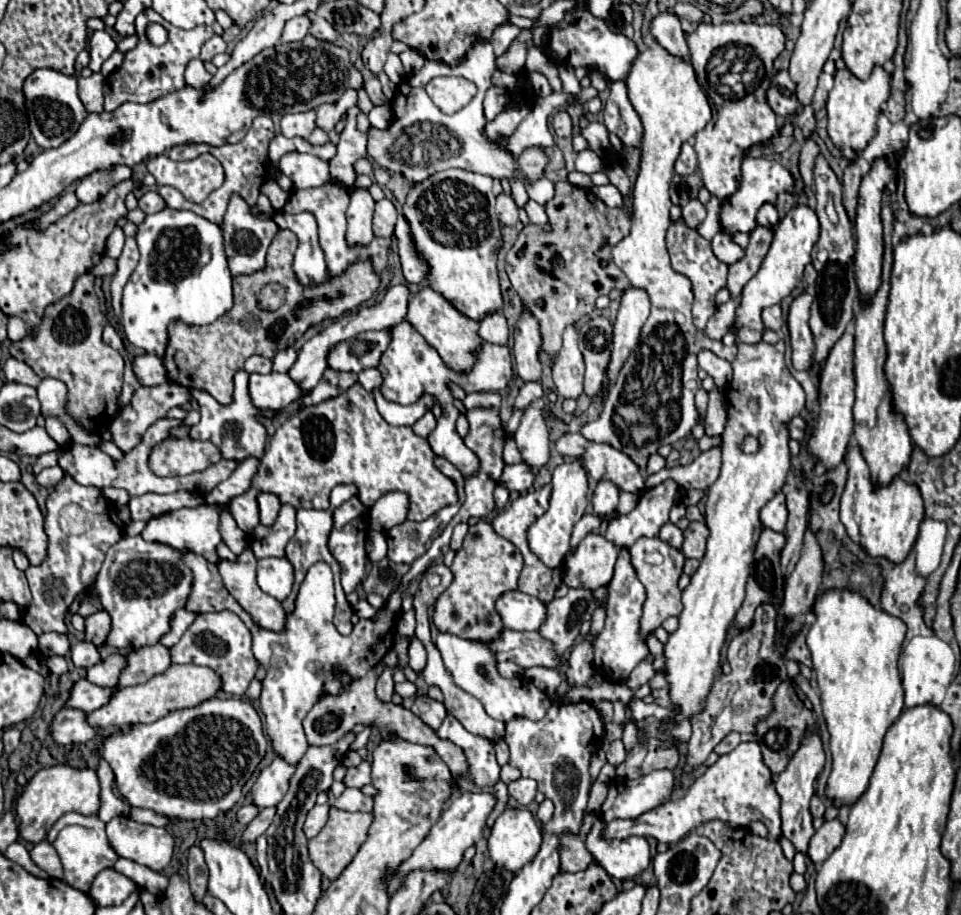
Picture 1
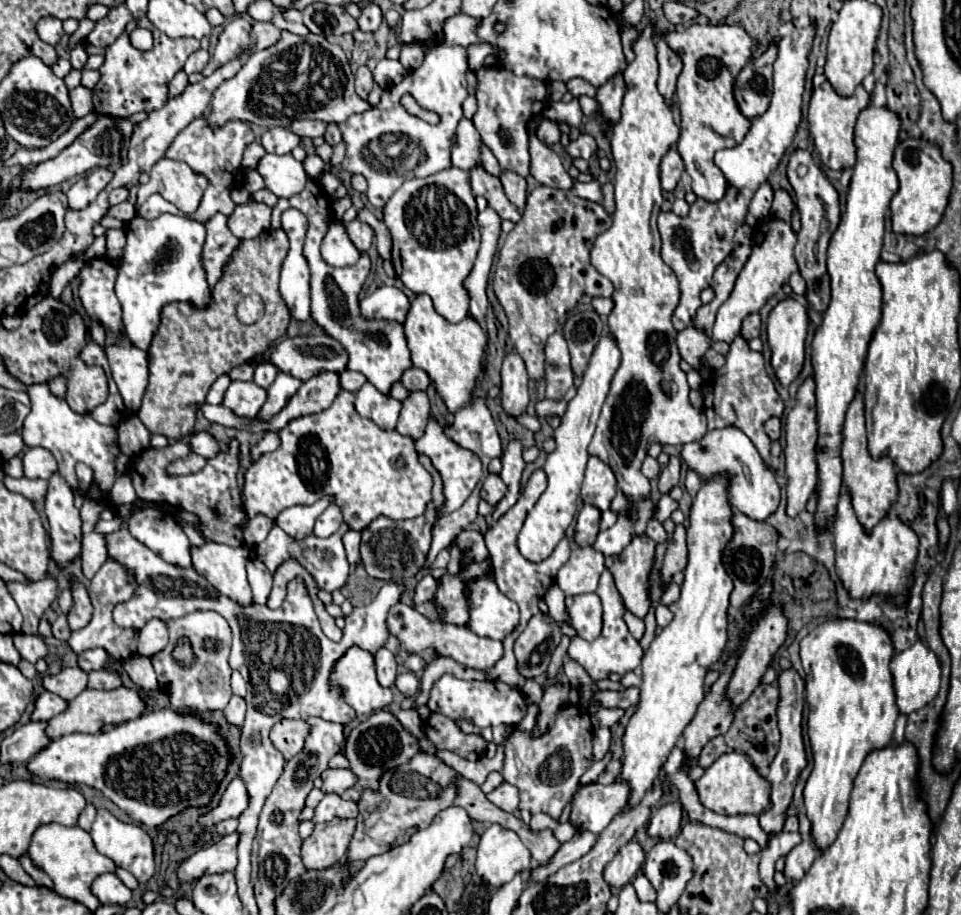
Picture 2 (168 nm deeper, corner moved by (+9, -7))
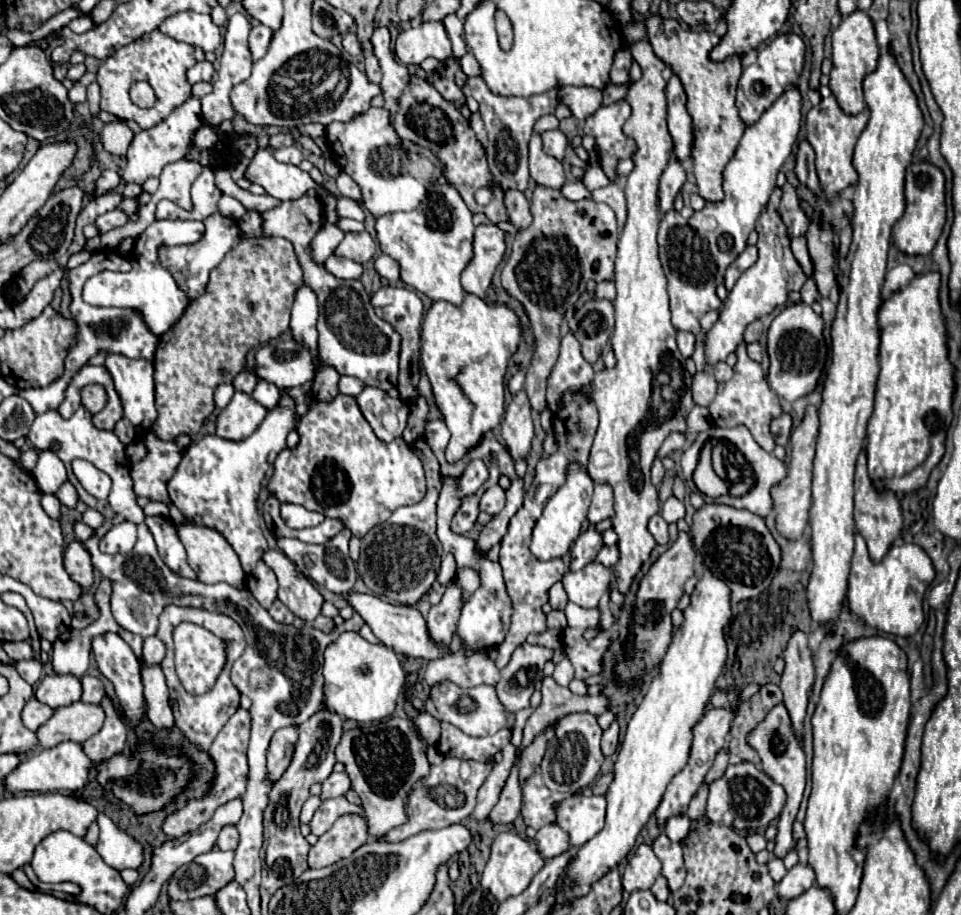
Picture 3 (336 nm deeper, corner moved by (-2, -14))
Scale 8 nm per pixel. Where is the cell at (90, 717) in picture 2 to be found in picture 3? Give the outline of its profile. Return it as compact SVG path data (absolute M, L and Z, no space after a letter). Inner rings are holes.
M75 702L55 710L55 716L39 728L37 738L43 748L53 748L61 742L85 742L95 736L105 722L105 710L99 704Z

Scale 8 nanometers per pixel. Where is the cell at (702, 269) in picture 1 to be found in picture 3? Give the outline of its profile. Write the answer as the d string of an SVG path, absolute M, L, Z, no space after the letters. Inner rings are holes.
M791 84L755 124L747 126L735 156L723 170L725 200L715 204L707 202L705 208L695 212L689 220L675 210L663 214L659 226L659 258L669 280L671 322L677 330L699 336L699 318L721 306L715 288L717 284L723 284L725 268L745 250L747 236L755 228L761 210L775 190L777 174L797 144L801 130L801 104L803 96L799 86Z

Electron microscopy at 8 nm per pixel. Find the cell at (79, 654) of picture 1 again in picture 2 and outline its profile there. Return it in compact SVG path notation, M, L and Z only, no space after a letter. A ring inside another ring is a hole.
M88 649L82 655L78 655L78 665L84 671L92 671L92 669L104 669L106 663L110 659L110 653L106 649Z

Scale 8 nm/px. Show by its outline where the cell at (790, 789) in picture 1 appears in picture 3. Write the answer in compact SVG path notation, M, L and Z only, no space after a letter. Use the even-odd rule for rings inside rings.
M795 632L783 656L785 656L785 672L781 676L779 688L783 690L785 696L783 704L791 716L793 730L797 738L803 740L803 718L807 714L809 692L813 688L813 678L815 678L811 650L807 646L807 634Z

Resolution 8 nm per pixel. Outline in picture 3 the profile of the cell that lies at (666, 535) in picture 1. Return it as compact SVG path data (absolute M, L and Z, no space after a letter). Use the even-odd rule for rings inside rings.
M655 514L655 516L649 520L649 532L651 532L653 538L657 540L657 544L667 544L667 542L669 542L667 522L663 520L661 514Z

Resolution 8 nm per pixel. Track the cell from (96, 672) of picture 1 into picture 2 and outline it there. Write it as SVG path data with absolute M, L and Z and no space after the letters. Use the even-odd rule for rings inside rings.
M66 667L60 669L56 675L44 675L42 679L46 691L56 693L66 701L82 693L86 689L86 683L88 683L88 673L84 673L80 667Z

